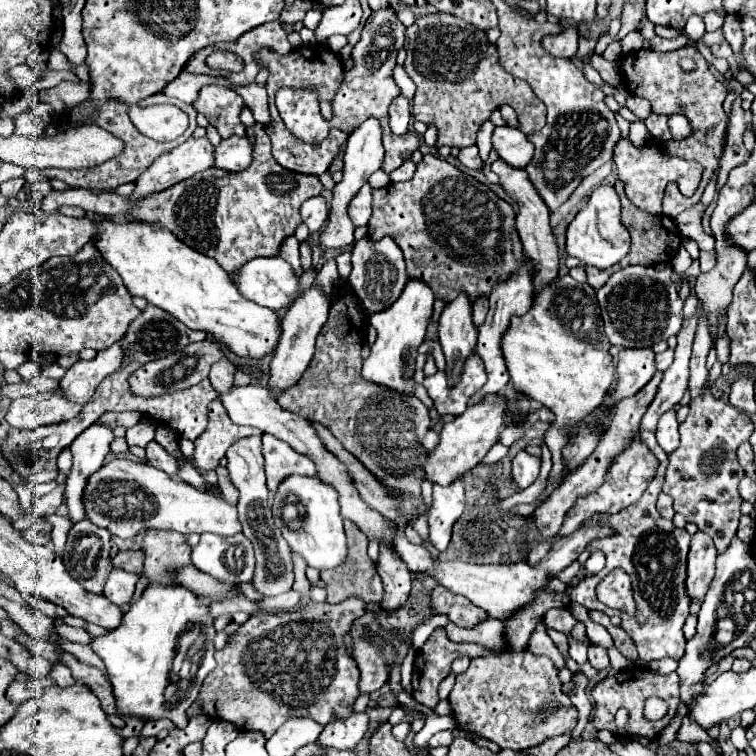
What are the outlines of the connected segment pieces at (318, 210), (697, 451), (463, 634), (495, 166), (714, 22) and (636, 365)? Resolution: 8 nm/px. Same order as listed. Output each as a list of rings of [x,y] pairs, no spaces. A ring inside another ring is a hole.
[[[316,196],[316,198],[308,198],[308,202],[302,204],[300,208],[302,220],[304,224],[310,228],[310,232],[320,230],[326,220],[328,220],[328,206],[326,206],[326,198],[324,196]]]
[[[700,302],[700,318],[690,358],[690,414],[680,424],[680,446],[670,454],[662,492],[672,496],[676,512],[680,512],[688,522],[694,522],[698,530],[712,536],[718,552],[724,552],[736,534],[740,504],[744,502],[738,494],[744,470],[738,462],[736,448],[750,438],[754,422],[746,412],[726,402],[718,402],[710,392],[704,392],[704,384],[708,380],[706,354],[710,348],[712,338],[708,334],[708,314],[704,314],[704,302]]]
[[[484,618],[484,622],[480,622],[480,626],[474,626],[472,630],[458,628],[450,622],[444,630],[454,642],[478,642],[490,650],[500,650],[500,644],[504,644],[504,626],[502,622],[496,622],[496,618]]]
[[[498,158],[496,162],[492,162],[492,172],[498,174],[500,186],[518,204],[516,230],[518,230],[520,240],[522,240],[522,246],[524,246],[524,256],[530,258],[532,264],[534,264],[534,270],[536,270],[534,286],[536,286],[536,292],[540,292],[544,284],[550,284],[558,276],[558,248],[556,248],[556,240],[554,240],[554,234],[552,234],[550,222],[548,222],[550,212],[548,212],[544,200],[540,198],[540,194],[536,192],[536,188],[532,186],[532,182],[528,180],[526,170],[516,170],[516,168],[508,166],[502,158]]]
[[[710,12],[710,14],[702,16],[702,18],[704,18],[704,22],[706,22],[706,30],[708,30],[708,32],[714,32],[714,30],[718,30],[718,28],[724,24],[724,16],[720,16],[718,12]]]
[[[624,348],[618,354],[618,388],[614,392],[616,400],[634,396],[642,386],[650,382],[656,372],[654,350],[652,348]]]

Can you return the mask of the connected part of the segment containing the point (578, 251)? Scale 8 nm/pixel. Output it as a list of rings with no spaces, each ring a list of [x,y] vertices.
[[[603,185],[596,188],[586,206],[576,214],[566,231],[566,254],[580,258],[586,266],[610,268],[620,262],[630,250],[630,234],[620,222],[620,200],[614,186]]]

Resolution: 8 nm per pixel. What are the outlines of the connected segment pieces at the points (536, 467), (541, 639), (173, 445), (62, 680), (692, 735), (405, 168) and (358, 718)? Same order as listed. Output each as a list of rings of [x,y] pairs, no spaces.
[[[520,450],[514,458],[512,458],[512,480],[520,486],[520,488],[528,488],[540,472],[540,458],[530,456],[526,450]]]
[[[542,620],[536,624],[536,628],[534,628],[534,632],[532,632],[532,638],[530,638],[526,650],[532,652],[532,654],[550,658],[558,668],[566,666],[566,660],[562,658],[562,654],[558,652],[558,648],[556,648],[554,642],[550,640],[550,636],[546,634],[546,624],[544,624]]]
[[[160,426],[158,432],[156,432],[156,442],[160,442],[172,456],[176,454],[176,448],[178,448],[178,434],[166,426]]]
[[[62,662],[54,664],[54,668],[50,670],[50,678],[52,678],[58,686],[72,686],[72,684],[76,684],[70,668],[68,668],[66,664],[62,664]]]
[[[688,716],[684,718],[682,728],[678,730],[678,740],[682,740],[682,742],[694,742],[694,740],[698,740],[698,742],[713,744],[713,740],[708,735],[708,732],[704,728],[696,726],[696,722],[692,722]]]
[[[406,160],[403,162],[401,166],[398,166],[392,174],[390,174],[390,178],[392,178],[392,182],[402,182],[402,180],[408,180],[408,178],[412,178],[414,172],[416,170],[416,163],[411,163],[410,160]]]
[[[354,712],[348,718],[340,718],[326,724],[322,734],[318,736],[318,744],[332,746],[338,750],[352,750],[366,730],[368,730],[368,714]]]

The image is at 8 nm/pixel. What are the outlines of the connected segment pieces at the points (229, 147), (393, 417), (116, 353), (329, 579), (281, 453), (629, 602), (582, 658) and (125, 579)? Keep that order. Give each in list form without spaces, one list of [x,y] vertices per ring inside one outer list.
[[[248,136],[226,138],[216,146],[214,166],[228,170],[228,172],[244,170],[244,168],[248,168],[248,162],[252,162],[252,148],[254,148],[254,144],[250,142]]]
[[[340,284],[332,296],[328,322],[318,334],[316,354],[310,366],[296,386],[278,394],[278,404],[328,426],[342,446],[364,462],[364,466],[368,466],[368,470],[372,470],[388,490],[408,494],[408,500],[398,506],[396,522],[392,522],[396,530],[404,530],[408,516],[416,510],[416,502],[422,502],[422,466],[428,462],[428,450],[422,446],[422,438],[430,428],[430,416],[428,408],[414,394],[396,394],[394,390],[384,390],[374,382],[364,382],[364,376],[360,374],[360,350],[364,346],[366,330],[368,318],[360,300],[346,284]]]
[[[122,342],[112,344],[108,350],[100,350],[92,360],[78,360],[72,368],[66,370],[62,378],[64,396],[72,402],[86,404],[96,386],[112,372],[116,372],[124,362]]]
[[[344,520],[346,524],[346,536],[348,536],[348,558],[342,566],[334,568],[334,570],[322,570],[320,578],[328,584],[328,602],[330,604],[338,604],[344,598],[362,598],[364,602],[380,602],[384,598],[384,588],[382,588],[382,580],[376,572],[376,564],[370,560],[366,548],[368,548],[368,538],[364,538],[364,532],[354,524]]]
[[[262,434],[262,450],[266,460],[264,468],[270,492],[276,492],[278,484],[290,474],[318,476],[316,462],[312,462],[312,458],[308,458],[306,454],[296,454],[296,450],[292,450],[286,442],[270,434]]]
[[[620,568],[612,570],[612,574],[608,574],[598,584],[596,592],[598,592],[598,600],[604,602],[606,606],[624,610],[630,616],[636,614],[636,602],[632,598],[632,584],[630,584],[628,574],[624,574],[624,570]]]
[[[570,638],[570,656],[572,656],[578,664],[584,664],[584,662],[586,662],[586,646],[588,646],[588,640],[578,642],[578,640],[572,640],[572,638]]]
[[[112,570],[108,580],[106,580],[106,586],[104,586],[104,596],[118,604],[118,606],[124,606],[132,594],[134,594],[134,586],[138,582],[138,576],[132,574],[132,572],[126,572],[126,570]]]

